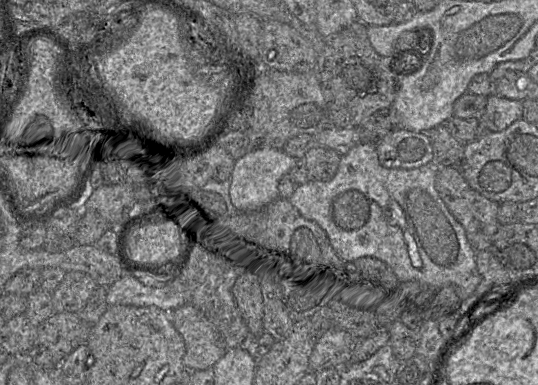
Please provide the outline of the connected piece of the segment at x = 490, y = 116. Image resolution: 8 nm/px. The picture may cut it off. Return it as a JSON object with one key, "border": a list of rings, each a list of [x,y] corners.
{"border":[[[495,93],[487,97],[487,104],[480,118],[484,131],[500,132],[522,119],[522,101],[502,98]]]}

